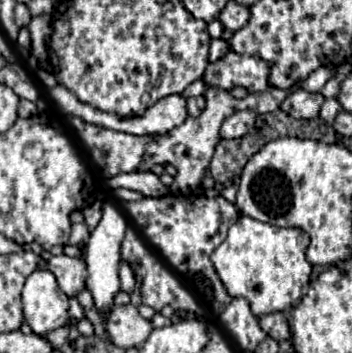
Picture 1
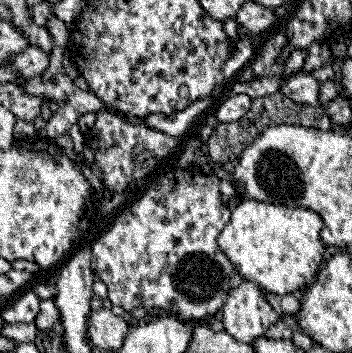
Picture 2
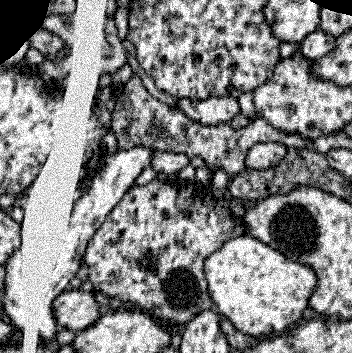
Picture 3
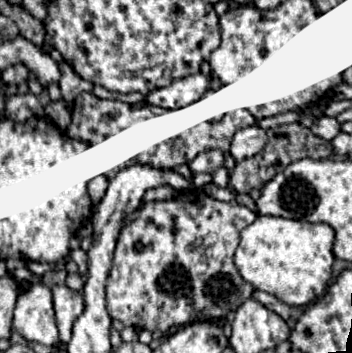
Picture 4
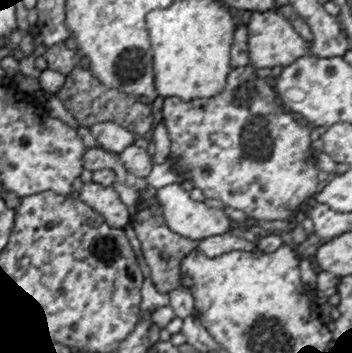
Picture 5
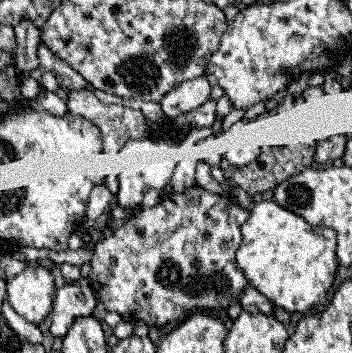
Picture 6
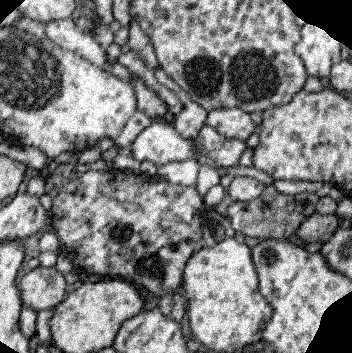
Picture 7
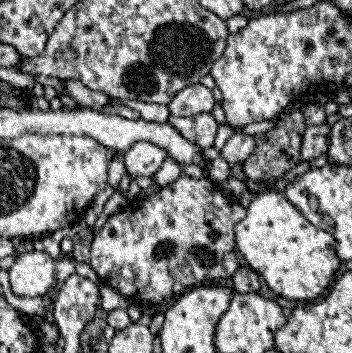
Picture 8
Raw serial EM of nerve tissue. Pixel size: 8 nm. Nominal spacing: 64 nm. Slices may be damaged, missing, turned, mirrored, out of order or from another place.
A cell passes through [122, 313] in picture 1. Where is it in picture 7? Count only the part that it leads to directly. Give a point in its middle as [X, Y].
[43, 288]

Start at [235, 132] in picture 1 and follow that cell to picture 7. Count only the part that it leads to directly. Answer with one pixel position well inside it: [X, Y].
[242, 190]

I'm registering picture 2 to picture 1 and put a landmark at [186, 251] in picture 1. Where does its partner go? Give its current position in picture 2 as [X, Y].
[190, 233]

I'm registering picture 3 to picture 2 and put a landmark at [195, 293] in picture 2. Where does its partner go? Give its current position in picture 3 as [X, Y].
[168, 305]

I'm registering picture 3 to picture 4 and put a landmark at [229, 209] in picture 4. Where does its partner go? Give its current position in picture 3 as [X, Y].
[219, 213]

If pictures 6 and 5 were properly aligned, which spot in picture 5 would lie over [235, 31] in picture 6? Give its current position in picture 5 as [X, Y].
[28, 185]

